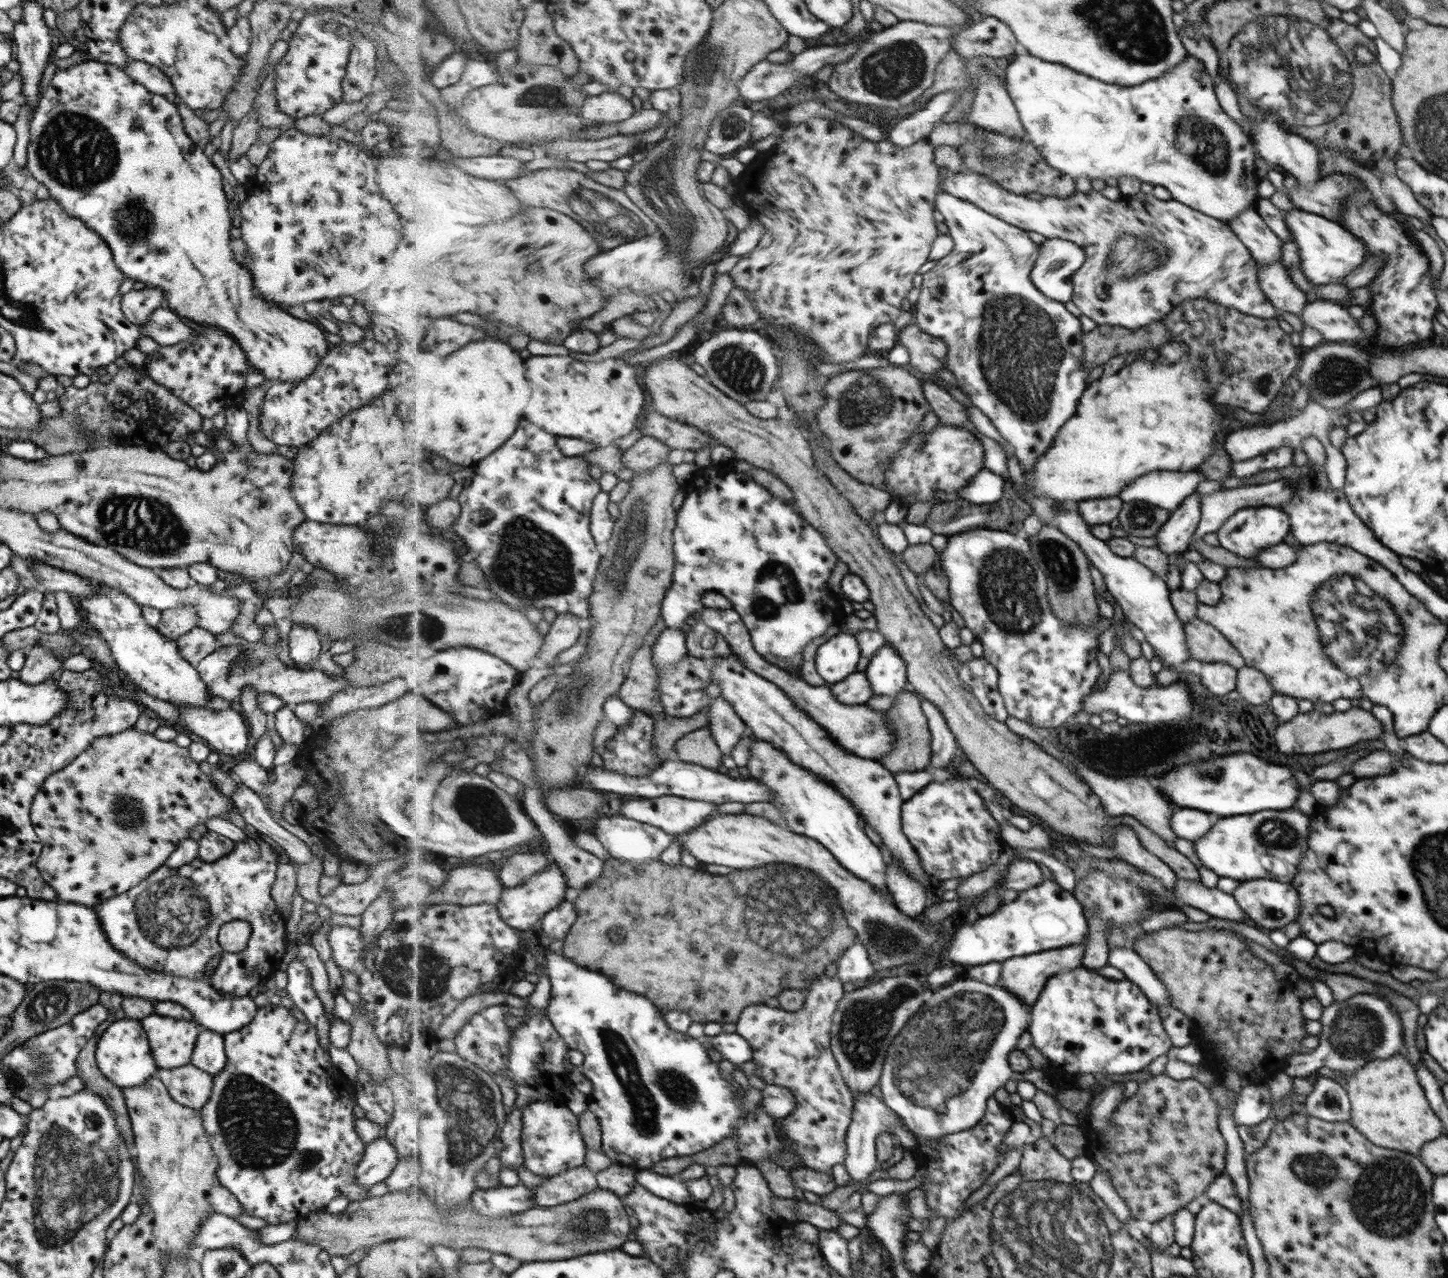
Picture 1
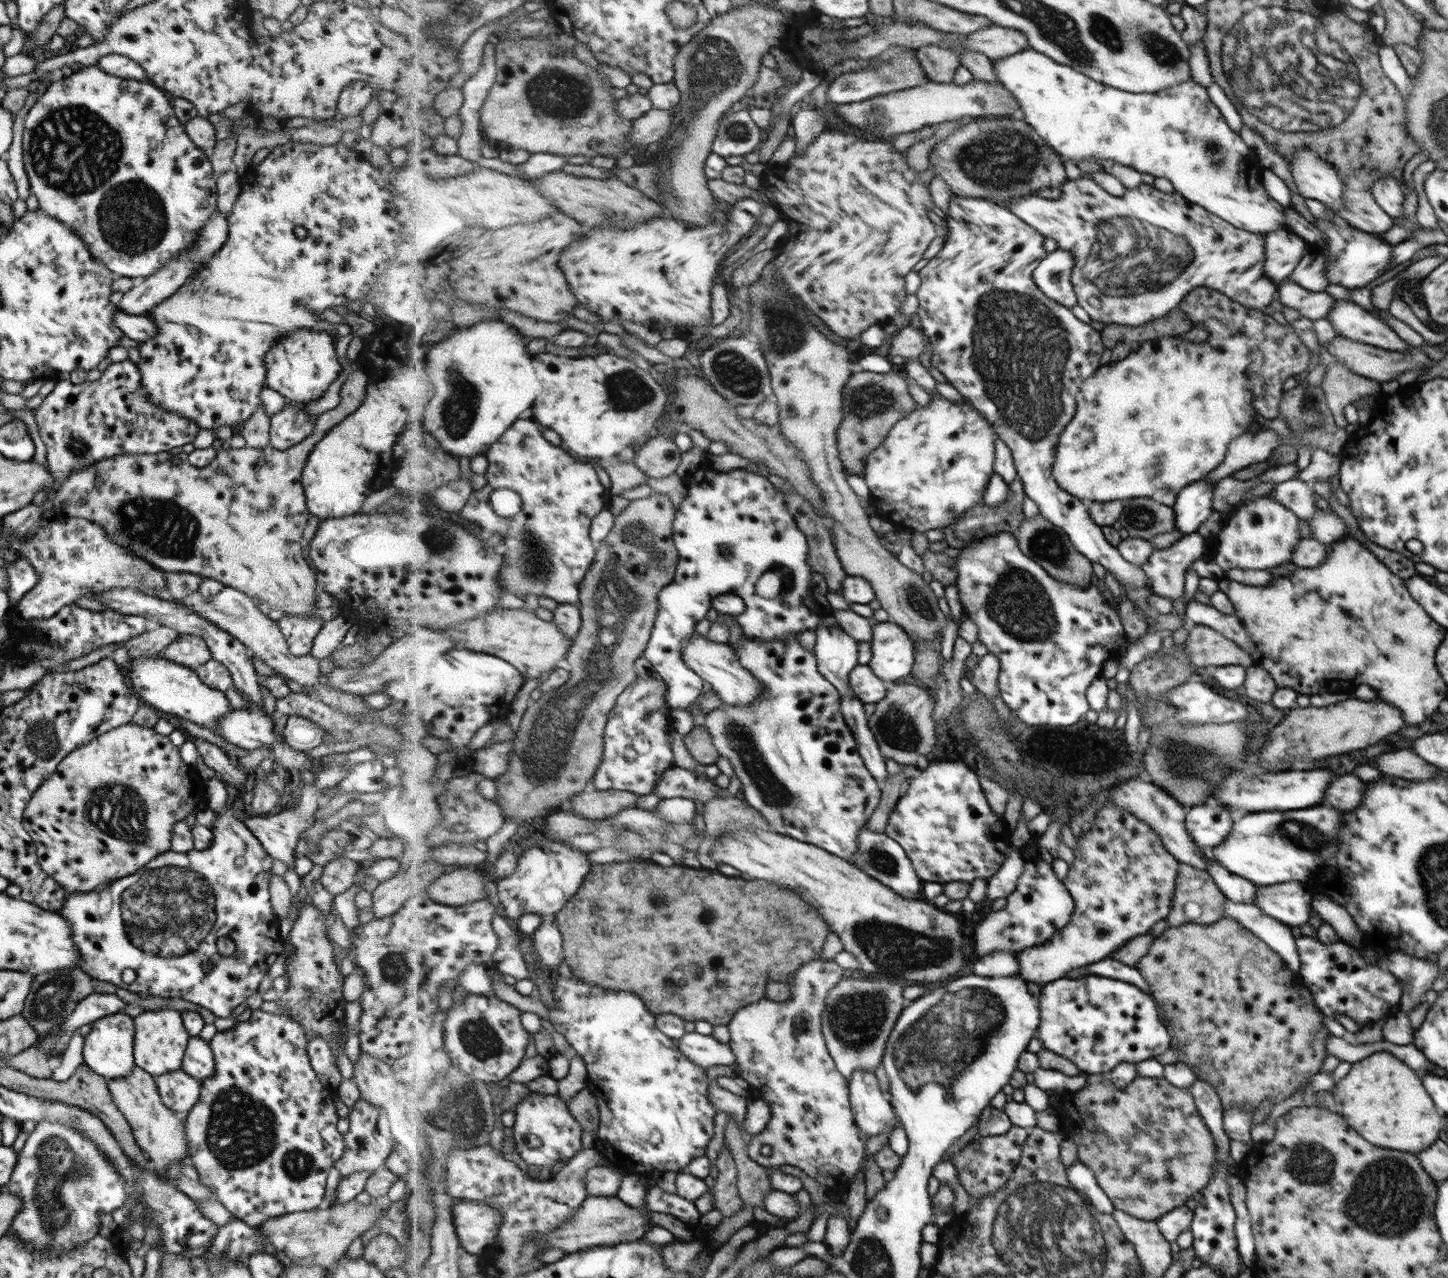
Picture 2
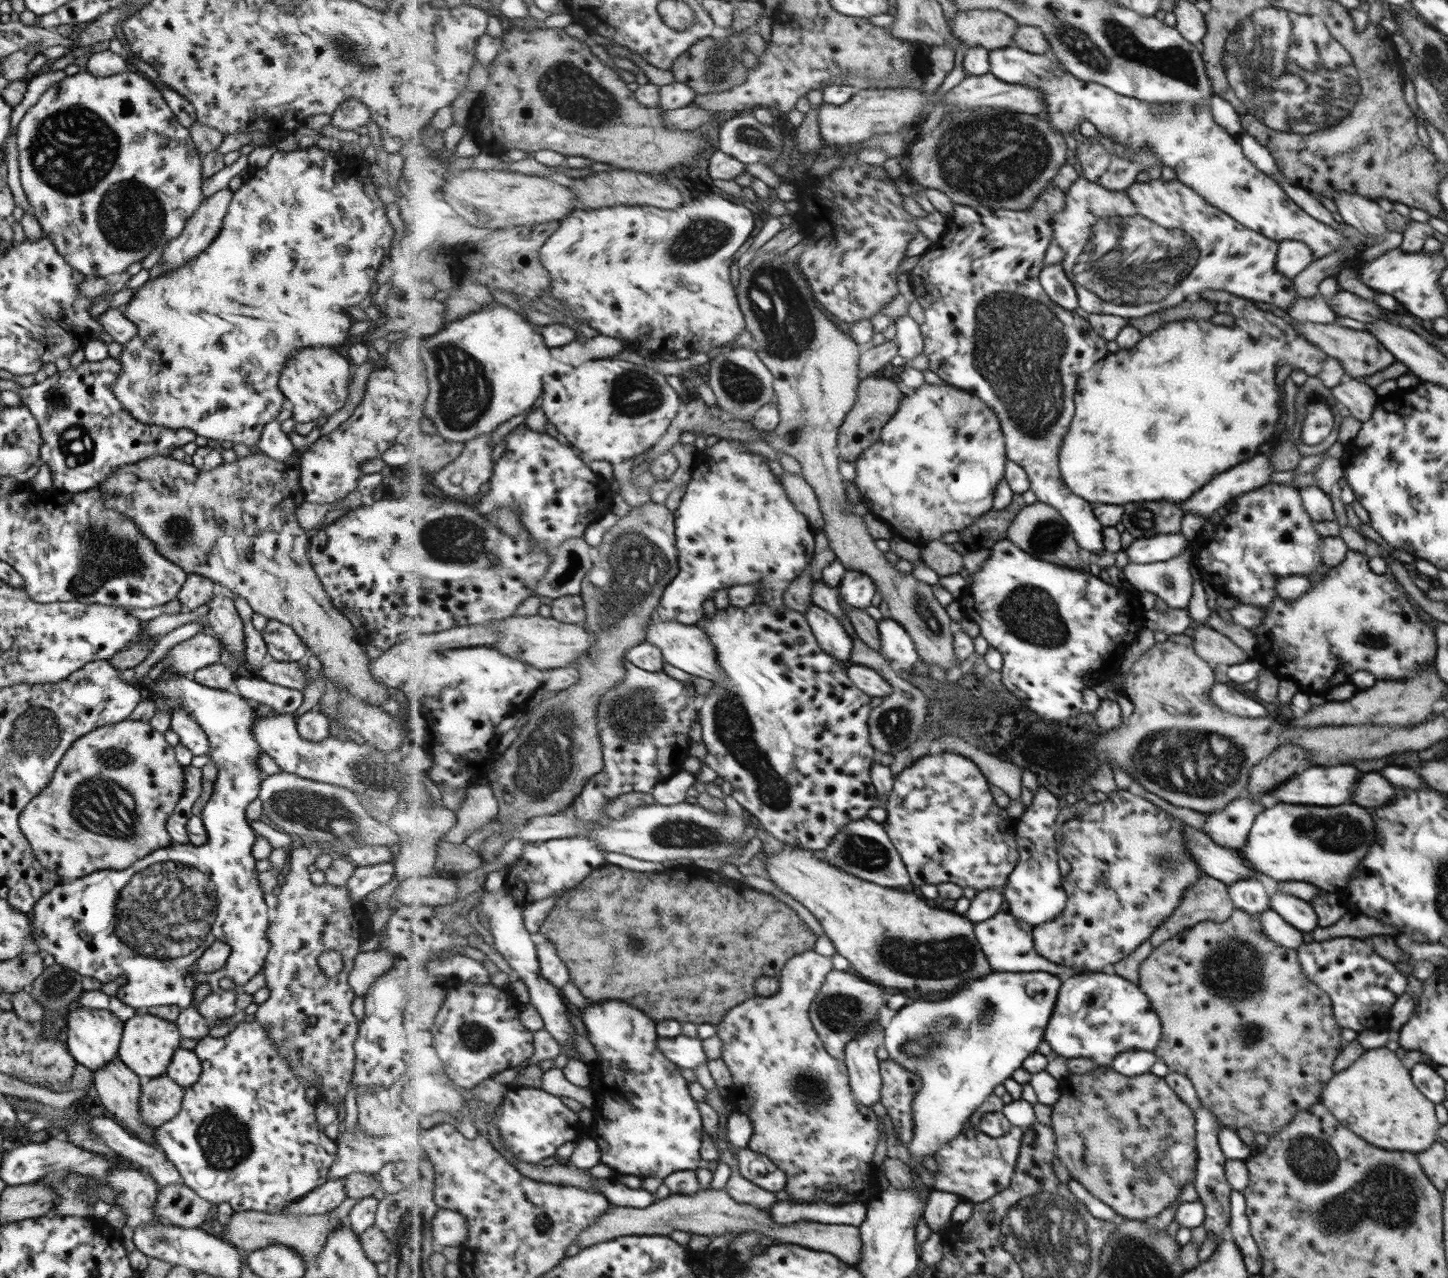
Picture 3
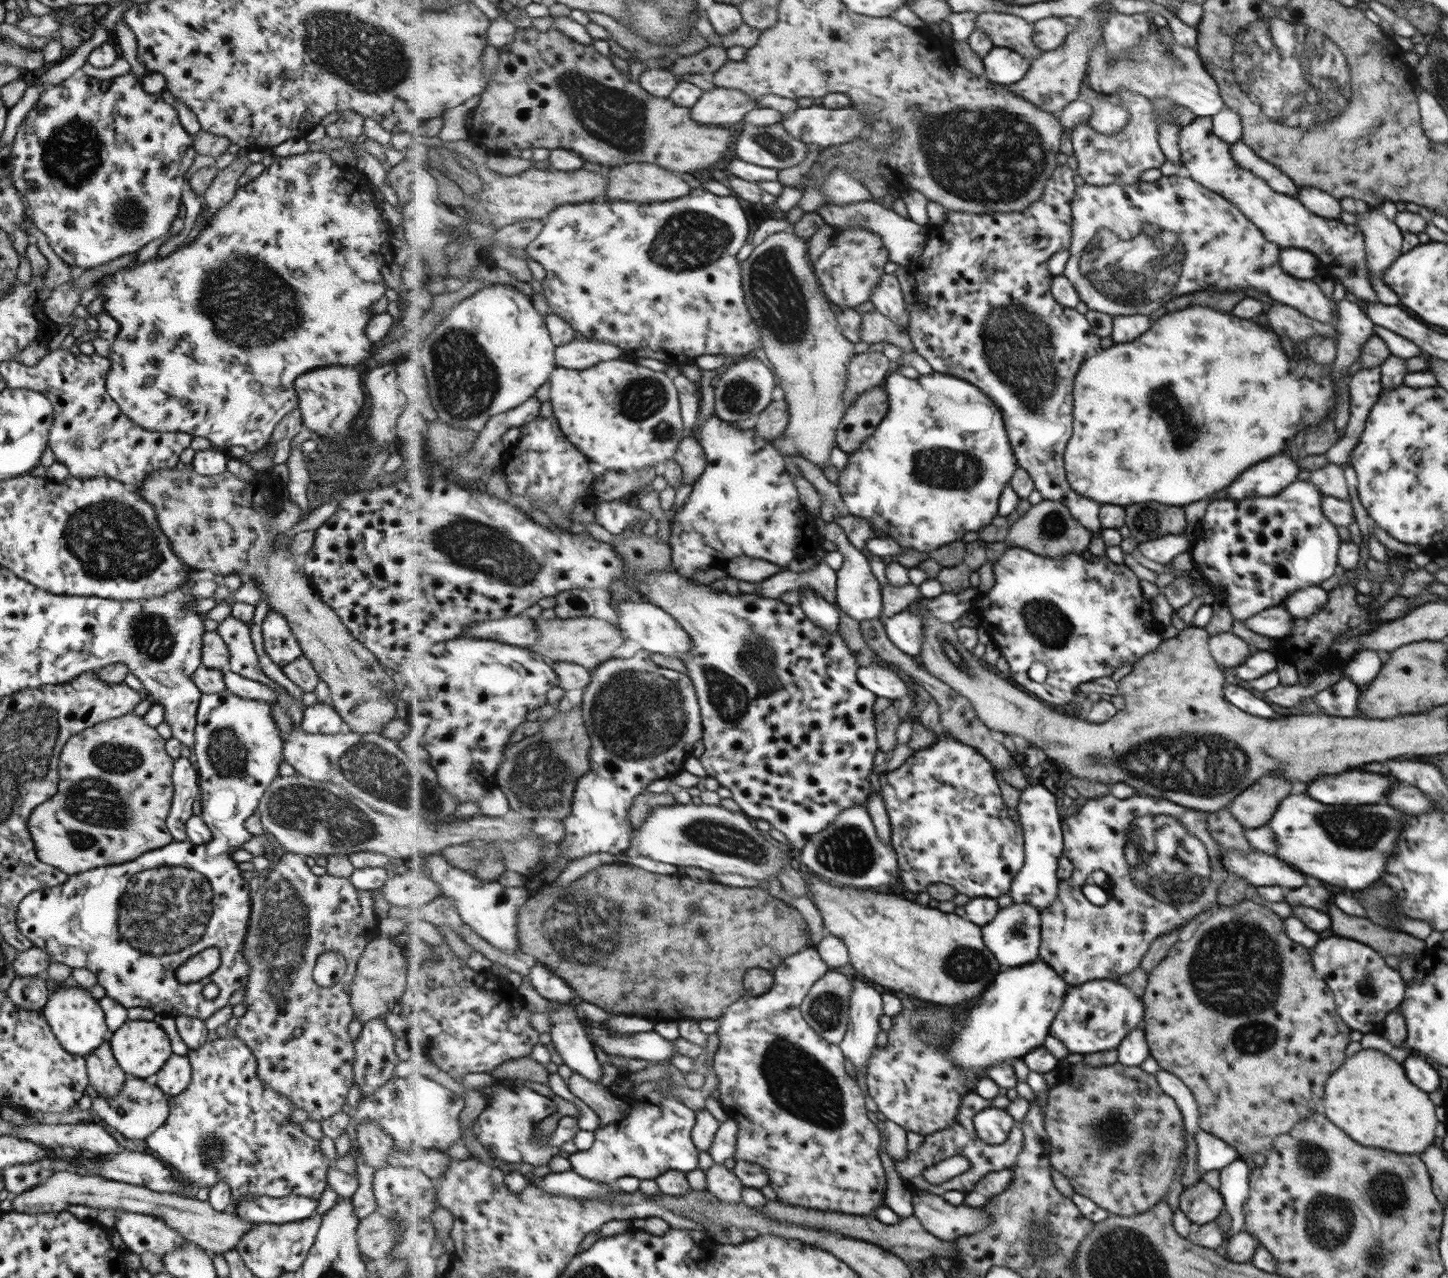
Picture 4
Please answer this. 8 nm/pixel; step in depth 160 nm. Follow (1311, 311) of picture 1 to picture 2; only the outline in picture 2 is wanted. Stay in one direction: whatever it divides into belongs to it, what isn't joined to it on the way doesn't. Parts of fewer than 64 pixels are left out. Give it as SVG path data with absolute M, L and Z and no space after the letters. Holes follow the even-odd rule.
M1337 299L1326 319L1333 325L1335 334L1360 343L1395 352L1405 352L1410 347L1389 325L1349 300Z

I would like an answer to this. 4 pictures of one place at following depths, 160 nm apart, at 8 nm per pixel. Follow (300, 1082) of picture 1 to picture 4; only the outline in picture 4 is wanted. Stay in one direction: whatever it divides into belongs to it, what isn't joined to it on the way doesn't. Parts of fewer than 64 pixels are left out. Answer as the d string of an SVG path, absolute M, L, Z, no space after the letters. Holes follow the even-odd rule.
M231 1034L224 1038L217 1038L215 1041L205 1041L199 1048L188 1049L186 1054L188 1063L190 1064L190 1081L184 1088L184 1091L177 1097L171 1097L168 1100L169 1116L159 1128L152 1134L149 1134L144 1139L147 1145L147 1150L150 1150L156 1158L161 1162L164 1161L171 1170L180 1178L183 1179L187 1185L195 1184L198 1188L205 1186L210 1189L217 1182L225 1182L230 1188L230 1197L233 1204L239 1199L244 1199L245 1195L268 1196L271 1198L281 1198L287 1195L306 1196L311 1200L318 1200L321 1192L325 1188L325 1176L327 1168L331 1163L324 1155L319 1152L319 1141L307 1137L303 1134L301 1126L292 1122L290 1115L295 1112L297 1107L293 1107L291 1102L287 1101L283 1095L279 1095L276 1090L266 1088L264 1084L256 1077L255 1074L255 1057L250 1053L250 1050L241 1042L240 1038L235 1038Z

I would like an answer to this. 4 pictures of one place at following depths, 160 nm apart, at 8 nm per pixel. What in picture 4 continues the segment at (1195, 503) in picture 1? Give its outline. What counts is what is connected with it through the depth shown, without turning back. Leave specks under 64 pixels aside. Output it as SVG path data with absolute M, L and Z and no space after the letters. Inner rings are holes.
M1276 454L1247 468L1225 488L1227 497L1233 500L1275 496L1296 481L1300 473L1298 464L1287 454Z

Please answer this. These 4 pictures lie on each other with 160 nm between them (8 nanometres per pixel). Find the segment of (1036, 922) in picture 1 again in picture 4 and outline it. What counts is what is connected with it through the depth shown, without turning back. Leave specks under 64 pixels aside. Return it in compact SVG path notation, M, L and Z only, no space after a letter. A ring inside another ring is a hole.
M1032 782L1022 791L1020 803L1017 806L1020 812L1022 829L1026 836L1026 866L1015 877L1008 894L1014 903L1031 904L1041 912L1055 904L1058 899L1061 880L1057 878L1059 858L1064 855L1064 830L1062 817L1059 815L1057 796L1048 790L1041 782Z

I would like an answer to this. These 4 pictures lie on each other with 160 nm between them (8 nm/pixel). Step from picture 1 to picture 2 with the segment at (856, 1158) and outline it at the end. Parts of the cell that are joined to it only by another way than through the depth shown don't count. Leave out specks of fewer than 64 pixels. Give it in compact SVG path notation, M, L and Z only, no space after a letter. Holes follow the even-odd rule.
M855 1069L850 1080L850 1101L858 1126L868 1137L893 1134L895 1126L902 1122L891 1101L887 1101L881 1092L879 1078L874 1071Z

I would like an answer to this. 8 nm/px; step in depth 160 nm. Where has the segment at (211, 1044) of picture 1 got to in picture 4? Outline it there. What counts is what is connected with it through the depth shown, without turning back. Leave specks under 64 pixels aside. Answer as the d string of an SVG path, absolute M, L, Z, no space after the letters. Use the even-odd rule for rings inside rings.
M186 1055L171 1056L163 1063L163 1066L152 1077L154 1084L164 1091L167 1097L177 1097L184 1091L190 1081L190 1064Z

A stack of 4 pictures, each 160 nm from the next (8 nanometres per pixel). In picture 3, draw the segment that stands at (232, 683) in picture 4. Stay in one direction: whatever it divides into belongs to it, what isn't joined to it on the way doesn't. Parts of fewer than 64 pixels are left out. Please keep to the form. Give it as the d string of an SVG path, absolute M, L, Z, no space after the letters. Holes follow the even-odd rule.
M242 673L234 678L234 686L238 696L254 704L269 706L277 715L293 713L302 702L301 692L267 684L257 675Z

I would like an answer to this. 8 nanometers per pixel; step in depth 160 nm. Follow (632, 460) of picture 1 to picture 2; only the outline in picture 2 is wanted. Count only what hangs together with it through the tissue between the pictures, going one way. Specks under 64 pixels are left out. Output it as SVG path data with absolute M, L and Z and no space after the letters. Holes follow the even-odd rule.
M663 435L651 437L638 448L633 462L650 477L665 478L679 468L681 450L673 438Z

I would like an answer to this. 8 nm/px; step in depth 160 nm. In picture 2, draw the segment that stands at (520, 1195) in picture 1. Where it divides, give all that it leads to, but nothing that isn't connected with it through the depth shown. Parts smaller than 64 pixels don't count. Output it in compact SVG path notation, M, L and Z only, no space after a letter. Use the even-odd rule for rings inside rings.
M465 1200L454 1206L454 1225L462 1250L486 1258L487 1249L494 1246L502 1223L502 1212L474 1202Z

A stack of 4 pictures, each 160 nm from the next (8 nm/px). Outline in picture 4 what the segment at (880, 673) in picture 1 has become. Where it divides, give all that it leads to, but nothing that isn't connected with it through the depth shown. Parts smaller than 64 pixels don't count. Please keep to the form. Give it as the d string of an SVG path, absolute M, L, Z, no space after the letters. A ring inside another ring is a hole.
M905 609L896 616L883 620L888 638L897 648L915 658L919 658L925 639L923 614L923 611Z

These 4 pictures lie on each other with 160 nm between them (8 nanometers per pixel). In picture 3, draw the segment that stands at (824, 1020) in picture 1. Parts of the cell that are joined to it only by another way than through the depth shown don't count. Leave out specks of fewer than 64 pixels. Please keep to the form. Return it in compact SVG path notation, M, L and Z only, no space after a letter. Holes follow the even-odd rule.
M815 950L802 952L790 958L786 966L783 967L782 974L779 978L779 992L771 997L763 997L760 995L751 997L735 1006L735 1008L732 1008L728 1011L722 1022L717 1025L718 1035L723 1041L722 1060L726 1063L732 1076L732 1084L729 1088L728 1097L733 1102L735 1112L744 1113L753 1121L753 1125L755 1125L755 1134L748 1149L768 1156L771 1158L771 1161L785 1173L787 1176L787 1185L784 1190L799 1203L819 1204L820 1202L827 1202L839 1205L842 1203L860 1202L868 1204L871 1200L875 1200L879 1197L883 1192L881 1187L878 1186L880 1172L875 1168L873 1162L879 1140L881 1140L881 1126L879 1126L877 1114L875 1114L869 1106L863 1106L861 1101L855 1098L854 1090L851 1088L850 1072L848 1071L846 1061L840 1061L828 1051L822 1037L820 1037L819 1033L815 1030L813 1021L810 1017L810 1008L814 1005L818 992L825 984L827 975L835 969L834 961L831 957L825 956Z

